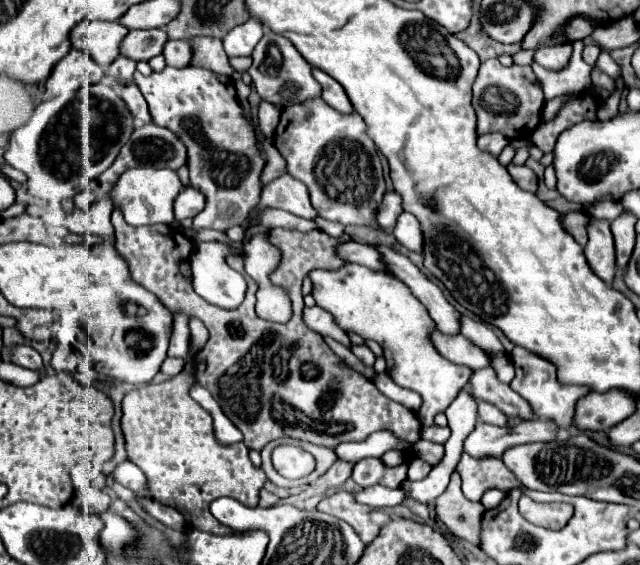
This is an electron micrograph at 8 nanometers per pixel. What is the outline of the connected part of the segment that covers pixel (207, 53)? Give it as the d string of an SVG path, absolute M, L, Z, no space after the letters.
M198 36L196 40L190 40L192 44L192 60L190 66L198 66L198 68L208 68L216 74L222 76L234 76L234 68L228 64L228 56L222 48L222 40L216 38L206 38L206 36Z

